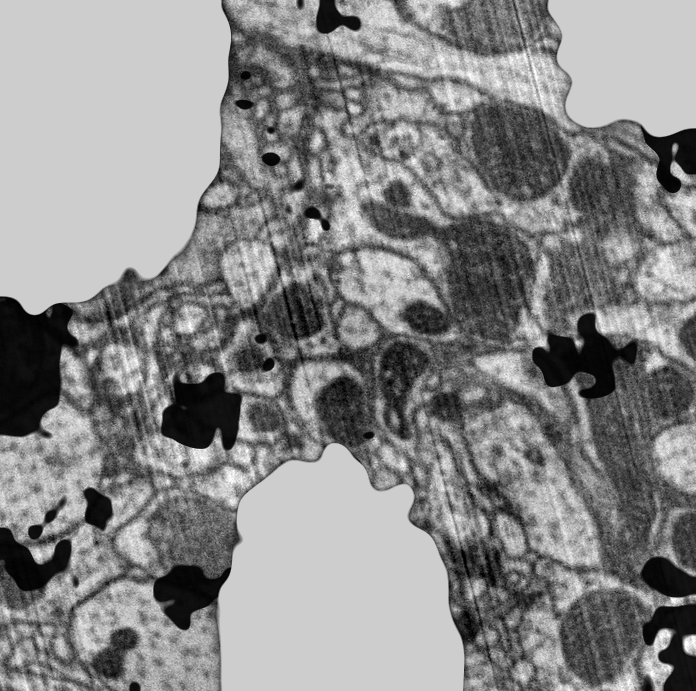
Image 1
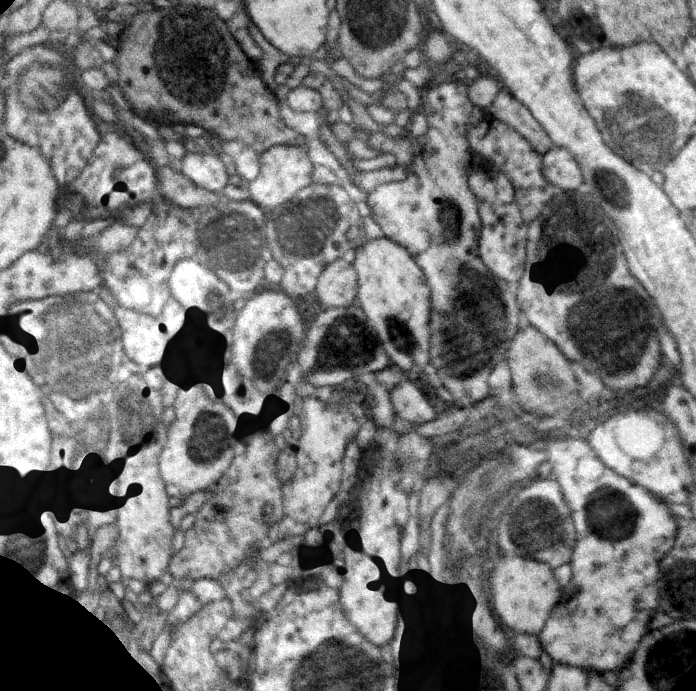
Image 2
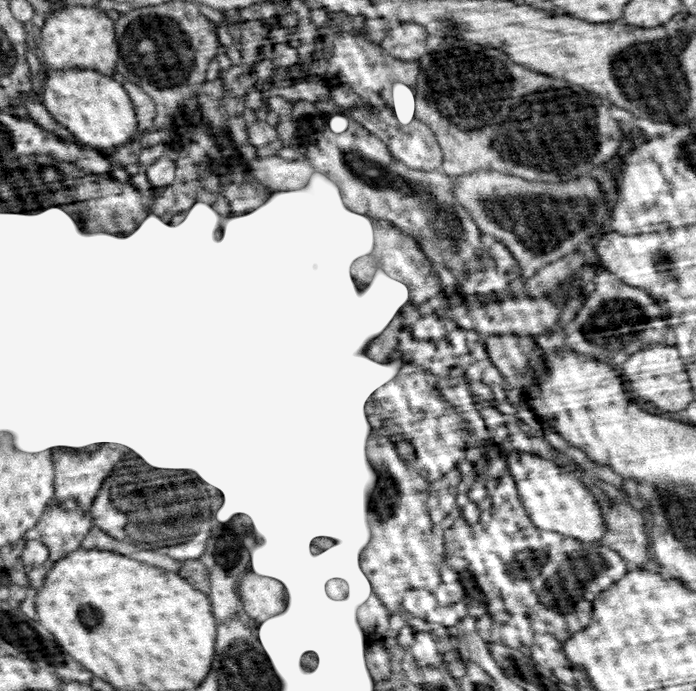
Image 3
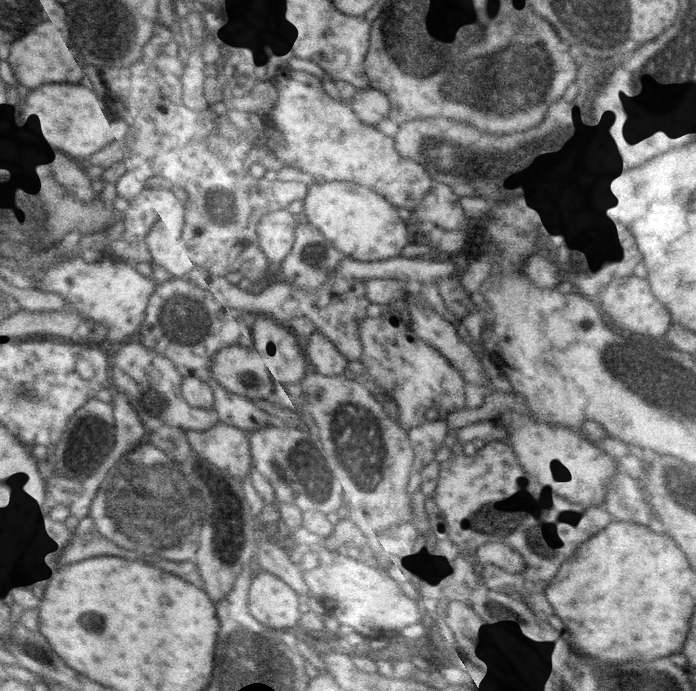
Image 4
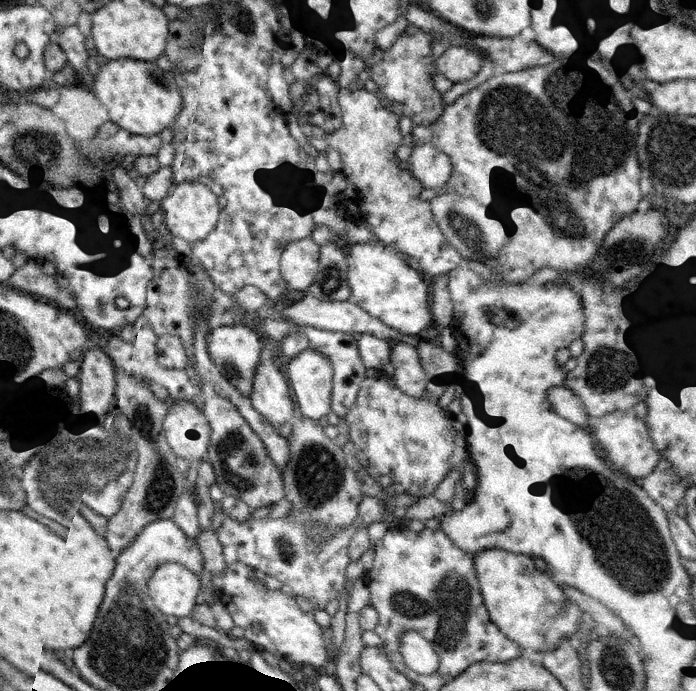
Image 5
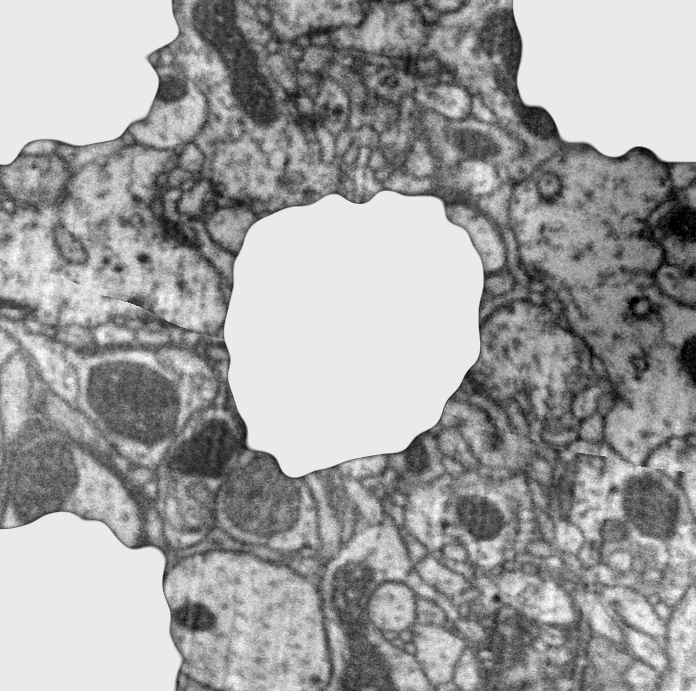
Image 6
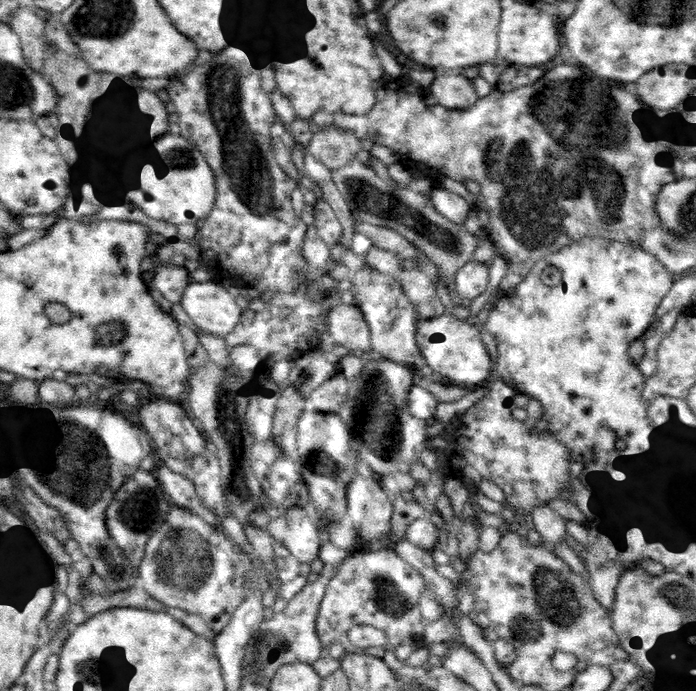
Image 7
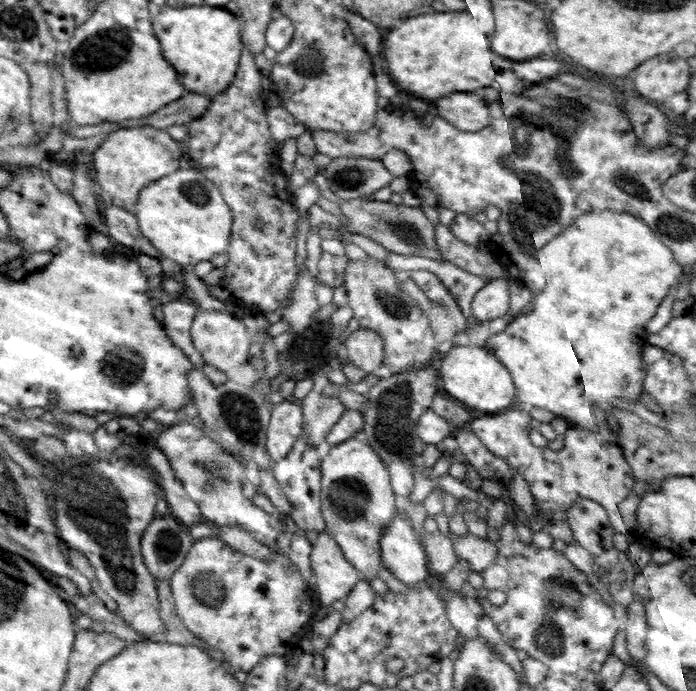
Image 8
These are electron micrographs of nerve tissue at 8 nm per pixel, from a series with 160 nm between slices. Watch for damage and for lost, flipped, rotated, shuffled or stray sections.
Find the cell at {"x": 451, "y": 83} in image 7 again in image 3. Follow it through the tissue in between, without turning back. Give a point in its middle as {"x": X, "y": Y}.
{"x": 407, "y": 42}

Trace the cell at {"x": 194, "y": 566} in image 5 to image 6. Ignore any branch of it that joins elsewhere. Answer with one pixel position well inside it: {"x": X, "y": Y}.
{"x": 377, "y": 689}

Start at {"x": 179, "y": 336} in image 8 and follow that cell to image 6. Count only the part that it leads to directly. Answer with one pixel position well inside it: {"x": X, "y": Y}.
{"x": 191, "y": 203}

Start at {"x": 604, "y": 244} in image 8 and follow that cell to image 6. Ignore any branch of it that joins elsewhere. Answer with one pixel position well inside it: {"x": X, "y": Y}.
{"x": 682, "y": 371}

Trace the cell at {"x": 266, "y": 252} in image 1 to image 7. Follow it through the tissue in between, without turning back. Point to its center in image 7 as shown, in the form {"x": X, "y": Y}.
{"x": 214, "y": 310}

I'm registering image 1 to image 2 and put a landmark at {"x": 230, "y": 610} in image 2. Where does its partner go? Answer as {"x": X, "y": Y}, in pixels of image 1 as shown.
{"x": 475, "y": 645}

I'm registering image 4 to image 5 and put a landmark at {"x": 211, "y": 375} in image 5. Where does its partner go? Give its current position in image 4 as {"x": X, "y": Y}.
{"x": 243, "y": 393}

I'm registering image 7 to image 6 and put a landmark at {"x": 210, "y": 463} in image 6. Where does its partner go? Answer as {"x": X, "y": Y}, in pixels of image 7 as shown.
{"x": 133, "y": 521}

